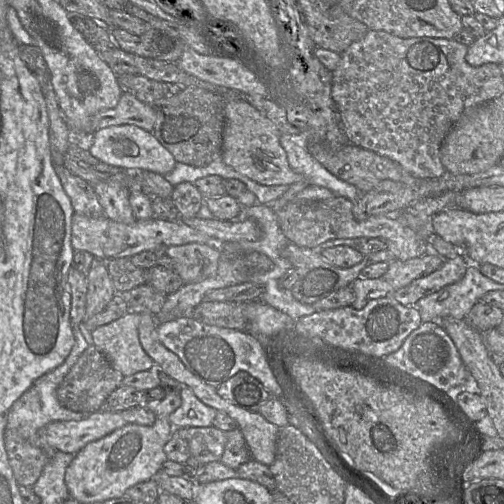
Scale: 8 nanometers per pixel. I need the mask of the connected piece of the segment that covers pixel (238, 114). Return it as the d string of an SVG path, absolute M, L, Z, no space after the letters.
M246 100L226 101L221 157L237 172L265 186L302 181L303 177L290 167L279 136L274 123Z

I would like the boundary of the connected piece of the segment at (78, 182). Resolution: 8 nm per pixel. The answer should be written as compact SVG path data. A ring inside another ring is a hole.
M54 165L62 187L70 198L74 213L89 217L103 215L103 208L89 183L73 175L64 165Z

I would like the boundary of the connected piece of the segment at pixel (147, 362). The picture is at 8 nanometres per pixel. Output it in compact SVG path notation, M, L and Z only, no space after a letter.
M129 311L123 317L91 332L93 345L124 377L150 370L155 366L155 362L145 352L139 340L140 319L141 313Z

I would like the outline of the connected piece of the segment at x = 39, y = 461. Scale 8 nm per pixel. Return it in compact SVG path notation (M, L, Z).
M5 428L4 446L18 485L33 487L48 463L47 455L24 439L17 429Z

